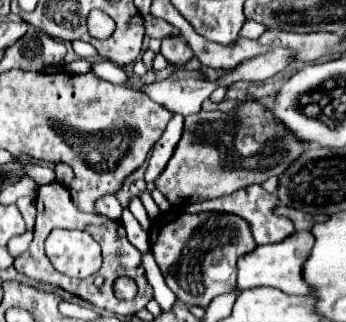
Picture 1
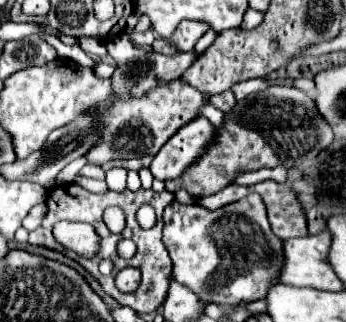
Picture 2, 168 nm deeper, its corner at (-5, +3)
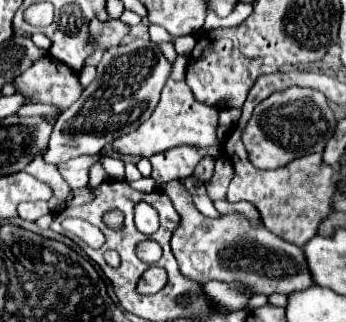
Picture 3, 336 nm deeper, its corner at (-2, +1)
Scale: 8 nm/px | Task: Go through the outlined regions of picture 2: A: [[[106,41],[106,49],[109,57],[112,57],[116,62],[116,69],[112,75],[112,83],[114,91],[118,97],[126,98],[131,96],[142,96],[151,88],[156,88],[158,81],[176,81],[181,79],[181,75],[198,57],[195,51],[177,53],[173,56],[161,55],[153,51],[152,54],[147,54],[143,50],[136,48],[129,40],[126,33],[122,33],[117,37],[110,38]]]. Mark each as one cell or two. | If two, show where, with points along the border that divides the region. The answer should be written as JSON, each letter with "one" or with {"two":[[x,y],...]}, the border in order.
{"A":"one"}

